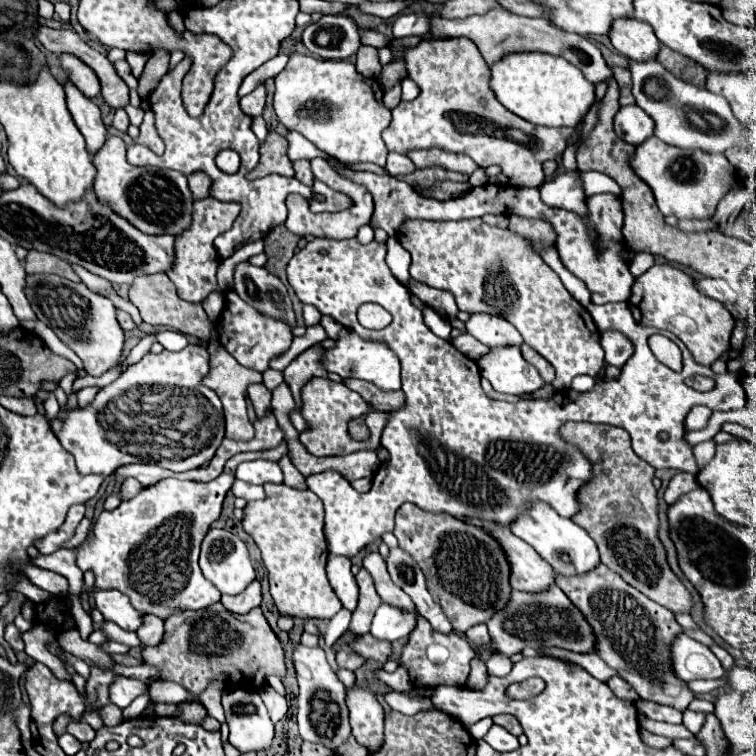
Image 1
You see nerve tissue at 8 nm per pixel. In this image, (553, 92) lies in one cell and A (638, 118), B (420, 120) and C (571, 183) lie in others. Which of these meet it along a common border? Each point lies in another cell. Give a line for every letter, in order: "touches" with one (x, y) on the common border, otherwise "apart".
A: apart
B: touches (515, 113)
C: apart

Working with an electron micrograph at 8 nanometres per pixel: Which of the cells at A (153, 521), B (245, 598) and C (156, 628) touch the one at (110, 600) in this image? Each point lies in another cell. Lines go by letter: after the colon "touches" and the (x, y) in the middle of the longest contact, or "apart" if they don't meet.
A: touches (126, 595)
B: apart
C: touches (142, 624)

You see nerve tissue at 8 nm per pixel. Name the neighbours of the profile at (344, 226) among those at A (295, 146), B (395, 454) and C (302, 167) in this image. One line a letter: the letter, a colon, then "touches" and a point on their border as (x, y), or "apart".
A: touches (319, 158)
B: touches (332, 238)
C: touches (312, 170)

